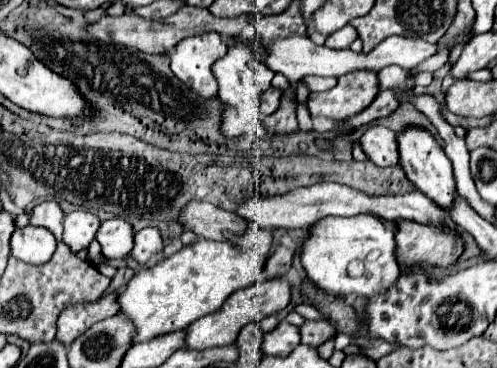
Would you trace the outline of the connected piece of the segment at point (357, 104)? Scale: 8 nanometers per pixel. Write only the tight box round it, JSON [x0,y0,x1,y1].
[307,71,379,119]

